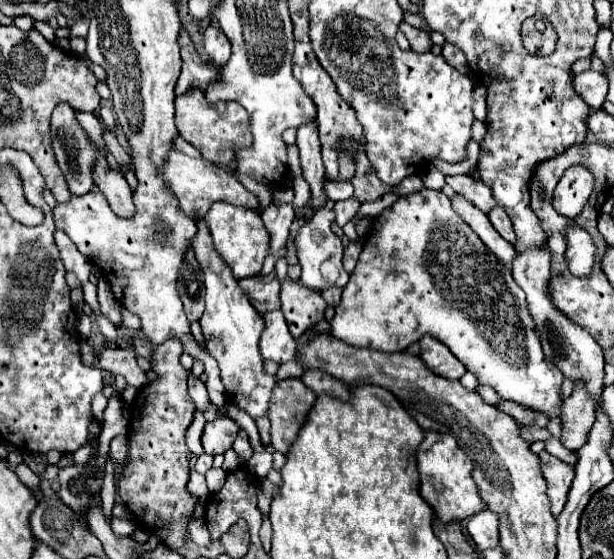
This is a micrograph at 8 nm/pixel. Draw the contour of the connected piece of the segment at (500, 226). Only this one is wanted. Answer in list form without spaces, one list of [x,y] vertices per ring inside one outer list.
[[[494,207],[492,211],[488,211],[488,219],[490,223],[494,225],[494,229],[510,243],[516,241],[516,235],[514,235],[514,229],[512,229],[512,223],[510,223],[510,217],[506,215],[506,211],[502,207]]]

